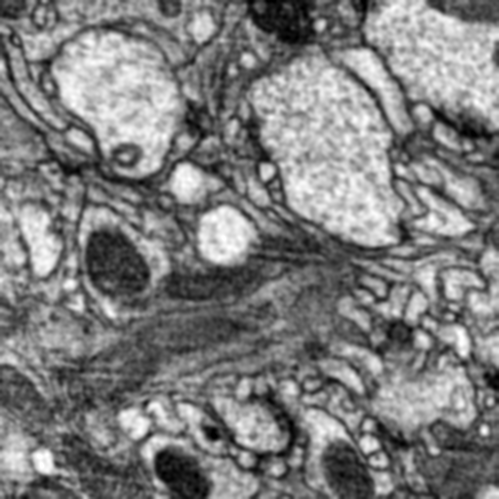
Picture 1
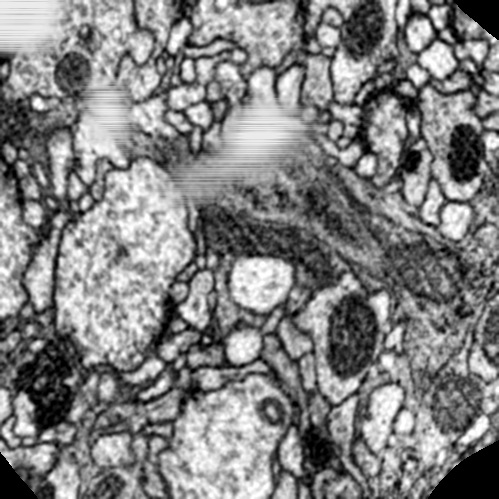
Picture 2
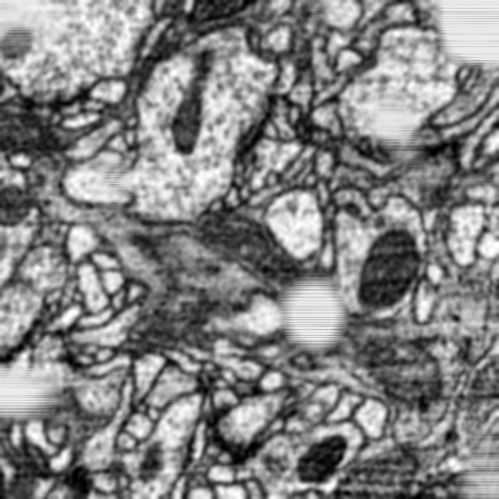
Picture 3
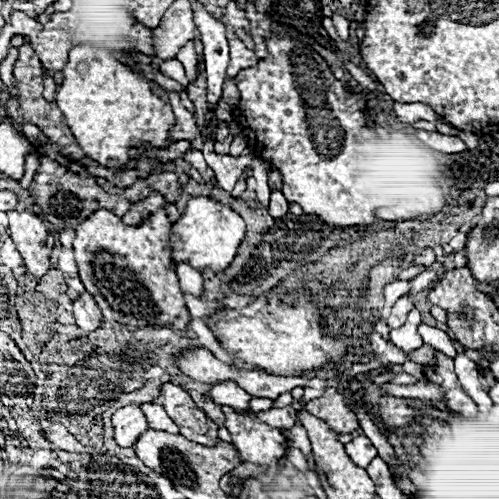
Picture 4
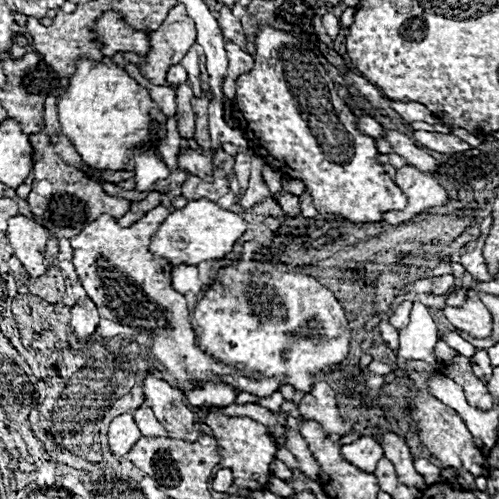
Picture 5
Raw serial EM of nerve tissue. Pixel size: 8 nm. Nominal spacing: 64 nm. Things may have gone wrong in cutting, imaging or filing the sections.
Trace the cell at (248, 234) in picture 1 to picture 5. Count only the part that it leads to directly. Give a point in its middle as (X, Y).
(201, 232)

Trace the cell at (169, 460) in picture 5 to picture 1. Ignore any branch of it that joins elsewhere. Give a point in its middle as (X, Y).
(175, 467)

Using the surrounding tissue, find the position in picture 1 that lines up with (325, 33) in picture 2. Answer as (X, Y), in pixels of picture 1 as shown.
(371, 443)

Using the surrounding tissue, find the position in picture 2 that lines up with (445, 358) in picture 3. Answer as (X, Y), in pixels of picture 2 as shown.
(454, 314)

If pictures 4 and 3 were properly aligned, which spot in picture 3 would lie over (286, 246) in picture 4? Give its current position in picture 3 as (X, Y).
(230, 234)

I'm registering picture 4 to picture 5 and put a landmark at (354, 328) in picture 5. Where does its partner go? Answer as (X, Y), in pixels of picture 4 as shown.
(355, 335)

